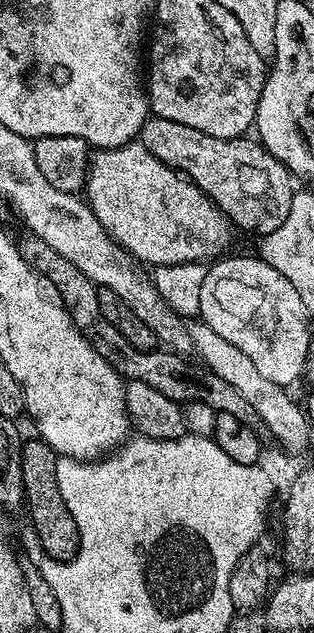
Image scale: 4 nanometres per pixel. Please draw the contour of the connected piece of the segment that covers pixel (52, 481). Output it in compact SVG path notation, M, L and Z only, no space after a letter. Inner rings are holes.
M40 436L26 437L21 443L21 463L23 464L23 488L27 515L33 521L33 530L37 533L37 542L41 550L58 564L64 564L77 554L79 539L77 525L65 506L63 496L59 492L57 479L58 453L52 450Z

